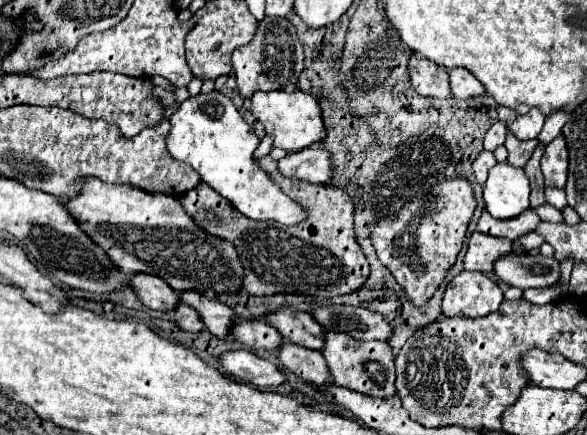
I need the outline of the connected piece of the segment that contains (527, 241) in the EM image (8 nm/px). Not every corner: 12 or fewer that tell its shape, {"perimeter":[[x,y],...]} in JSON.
{"perimeter":[[536,232],[514,242],[514,252],[528,252],[544,244]]}

